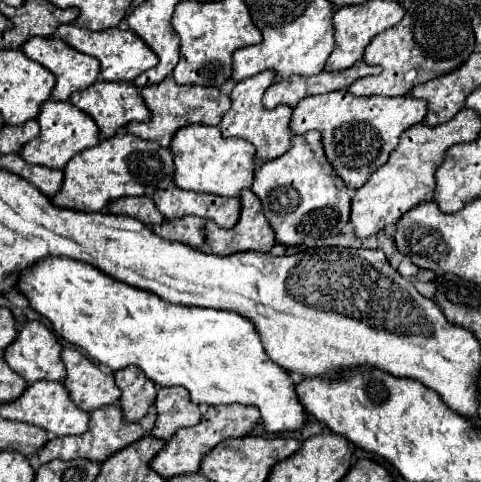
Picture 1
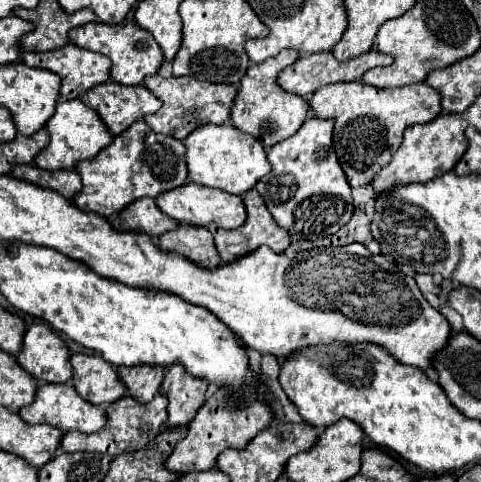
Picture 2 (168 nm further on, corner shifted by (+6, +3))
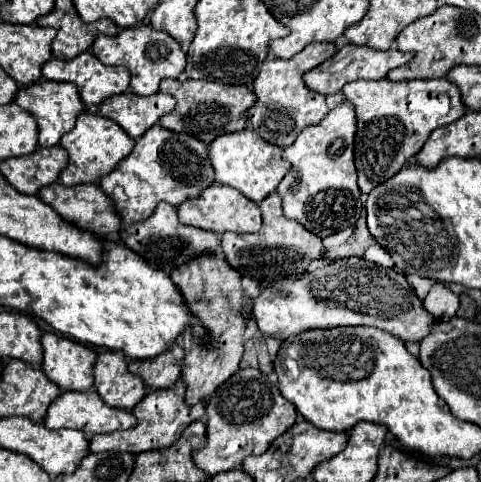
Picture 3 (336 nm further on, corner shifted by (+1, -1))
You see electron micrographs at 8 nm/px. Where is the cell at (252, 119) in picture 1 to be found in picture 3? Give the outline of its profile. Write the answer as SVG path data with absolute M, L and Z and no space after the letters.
M309 44L305 46L299 54L295 54L289 60L279 60L279 58L269 58L263 62L259 76L253 82L253 92L257 96L257 102L249 108L247 116L249 116L249 126L255 128L255 132L269 144L275 144L279 148L287 148L289 144L295 142L295 138L299 136L299 132L305 126L311 124L319 124L323 120L323 116L329 112L327 104L325 104L325 96L311 92L301 76L303 72L319 66L321 62L325 62L327 58L331 58L331 54L335 54L335 44Z

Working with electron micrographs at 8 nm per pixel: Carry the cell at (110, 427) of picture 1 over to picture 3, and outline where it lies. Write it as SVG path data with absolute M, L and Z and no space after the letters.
M175 382L173 388L167 390L155 390L149 392L133 410L131 414L137 418L137 424L129 430L119 430L119 432L111 432L111 434L95 434L89 440L89 450L91 452L105 452L105 450L115 450L115 452L131 452L131 454L139 454L139 452L147 452L147 450L155 450L155 448L163 448L163 446L171 446L171 442L175 442L175 438L179 438L179 434L185 430L187 424L199 420L205 412L203 404L195 404L195 406L187 406L185 404L185 386L181 382Z

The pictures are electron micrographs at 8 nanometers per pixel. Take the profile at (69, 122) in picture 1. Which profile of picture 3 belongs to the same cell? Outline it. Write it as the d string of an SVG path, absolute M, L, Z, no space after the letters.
M83 110L77 116L75 128L69 130L67 134L63 134L59 144L69 154L69 162L63 170L63 174L59 174L59 180L65 186L75 186L75 184L85 184L85 182L97 182L101 176L109 174L113 170L113 166L121 158L125 158L129 154L129 150L133 150L135 140L127 138L127 134L123 134L123 130L109 118L93 114L91 110Z

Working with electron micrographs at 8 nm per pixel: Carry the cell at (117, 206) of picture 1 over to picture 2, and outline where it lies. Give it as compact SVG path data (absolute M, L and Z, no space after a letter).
M140 198L140 200L132 202L126 210L122 210L116 216L114 226L120 228L122 220L126 222L126 228L130 232L148 234L152 240L156 240L162 234L178 228L176 220L172 220L170 216L166 216L164 212L160 212L160 208L156 206L154 198Z

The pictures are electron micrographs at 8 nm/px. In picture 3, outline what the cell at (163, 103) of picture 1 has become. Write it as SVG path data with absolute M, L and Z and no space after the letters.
M175 78L175 80L161 80L159 90L171 94L177 100L175 110L159 118L159 126L171 132L191 134L193 138L205 144L215 140L219 134L243 130L247 126L247 108L255 104L255 94L249 86L227 86L207 80Z

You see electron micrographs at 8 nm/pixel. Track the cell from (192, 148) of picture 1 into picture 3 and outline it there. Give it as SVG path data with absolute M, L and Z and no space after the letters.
M251 128L241 132L221 134L209 144L209 160L215 170L215 182L237 188L245 198L253 202L261 202L267 194L271 194L281 178L287 174L291 166L283 162L279 146L271 146L259 138L259 134Z

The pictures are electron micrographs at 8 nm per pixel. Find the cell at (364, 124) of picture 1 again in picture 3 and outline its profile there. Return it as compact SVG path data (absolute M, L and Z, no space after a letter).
M445 78L409 82L357 80L345 84L341 94L343 100L351 102L357 112L355 168L359 176L359 190L363 194L369 194L375 186L407 166L435 128L447 126L465 114L459 88Z

